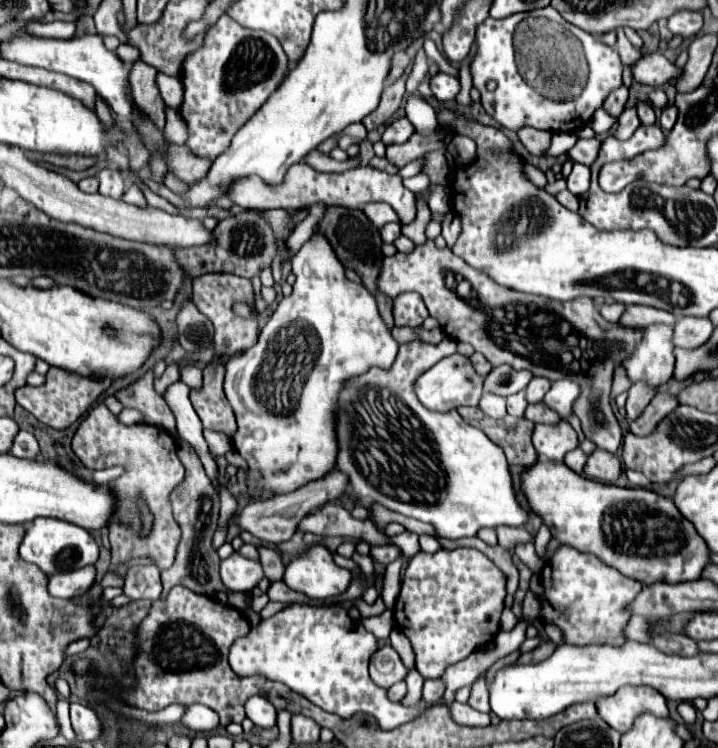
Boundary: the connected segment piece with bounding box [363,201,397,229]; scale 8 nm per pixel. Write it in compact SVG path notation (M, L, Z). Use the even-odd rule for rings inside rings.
M373 201L373 203L369 203L367 207L363 207L363 211L367 213L367 217L373 219L373 225L375 225L377 229L381 229L381 227L383 227L385 223L389 223L389 221L397 221L391 205L387 205L387 203L375 203L375 201Z

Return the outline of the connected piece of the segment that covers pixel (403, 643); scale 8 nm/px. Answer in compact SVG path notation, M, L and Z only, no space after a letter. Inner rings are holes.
M395 629L395 631L391 633L389 641L391 641L391 645L395 647L395 651L399 653L399 657L401 657L401 661L403 661L403 665L405 665L407 669L411 669L411 667L413 667L413 663L415 663L415 653L413 653L411 643L407 641L407 637L403 637L403 633Z

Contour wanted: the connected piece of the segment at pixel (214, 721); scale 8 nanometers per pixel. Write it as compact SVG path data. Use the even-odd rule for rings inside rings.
M189 705L185 717L181 719L181 723L187 729L211 731L211 729L219 727L219 715L213 709L207 709L205 705Z

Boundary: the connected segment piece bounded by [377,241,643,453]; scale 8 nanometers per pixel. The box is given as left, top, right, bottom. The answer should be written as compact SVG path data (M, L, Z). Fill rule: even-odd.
M433 241L417 245L413 253L395 253L385 257L377 287L389 297L397 297L405 291L419 293L429 309L429 315L439 321L449 337L455 341L471 343L475 351L483 353L493 365L527 369L533 375L547 377L551 381L565 377L575 381L581 387L581 395L573 407L575 415L581 419L583 435L599 449L609 453L619 451L623 433L611 409L611 381L615 369L635 351L635 345L643 339L643 327L631 329L621 323L605 321L589 297L571 299L565 303L543 303L535 295L523 295L501 287L483 271L467 265L449 247L437 249ZM463 281L469 287L467 293L459 293ZM511 305L527 307L527 323L521 321L521 337L507 339L503 335L517 335L517 319L523 319L513 315L515 311Z

